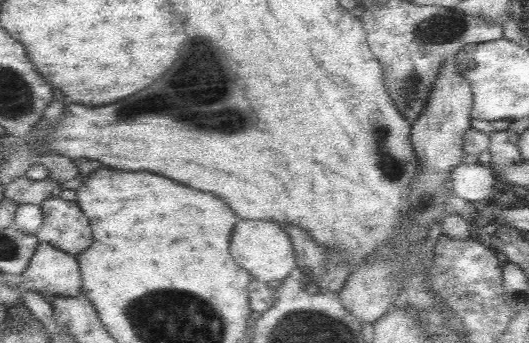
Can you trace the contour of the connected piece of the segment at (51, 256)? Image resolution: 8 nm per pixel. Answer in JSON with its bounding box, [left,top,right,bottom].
[20,242,81,296]

